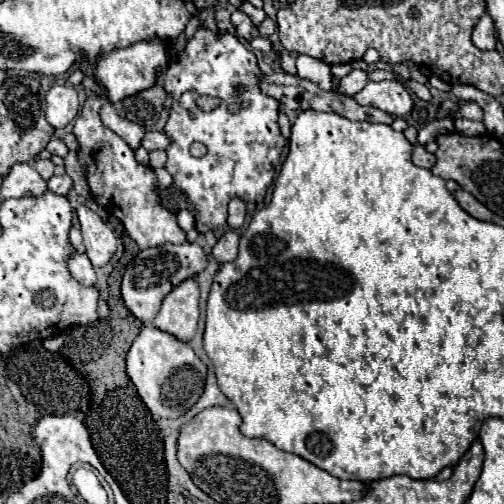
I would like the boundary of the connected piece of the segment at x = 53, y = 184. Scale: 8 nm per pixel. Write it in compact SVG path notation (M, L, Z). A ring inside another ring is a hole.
M68 174L62 176L52 176L48 180L48 190L56 192L56 194L68 194L72 190L72 178Z

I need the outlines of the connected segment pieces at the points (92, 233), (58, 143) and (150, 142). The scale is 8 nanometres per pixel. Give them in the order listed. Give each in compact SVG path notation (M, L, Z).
M80 206L76 210L80 220L82 238L86 244L86 256L90 258L92 266L106 266L112 254L116 252L116 234L114 230L88 206Z
M52 138L50 142L48 142L48 146L46 146L46 150L50 152L50 154L56 154L56 156L66 156L68 154L68 146L64 144L64 140L62 138Z
M146 132L142 138L142 146L150 152L150 150L166 150L168 146L168 138L164 132Z

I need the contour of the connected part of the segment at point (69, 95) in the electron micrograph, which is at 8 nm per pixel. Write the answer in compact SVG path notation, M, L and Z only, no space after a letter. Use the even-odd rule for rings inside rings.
M54 84L46 94L46 120L54 128L70 124L80 110L78 92L72 84Z

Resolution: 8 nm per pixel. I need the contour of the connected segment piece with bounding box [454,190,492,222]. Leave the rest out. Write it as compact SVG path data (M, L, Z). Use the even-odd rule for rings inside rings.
M458 190L456 194L454 194L454 198L456 198L456 202L470 214L470 216L474 216L474 218L478 218L478 220L488 220L488 222L492 222L492 212L490 210L486 210L486 206L482 206L472 194L468 194L466 190Z

